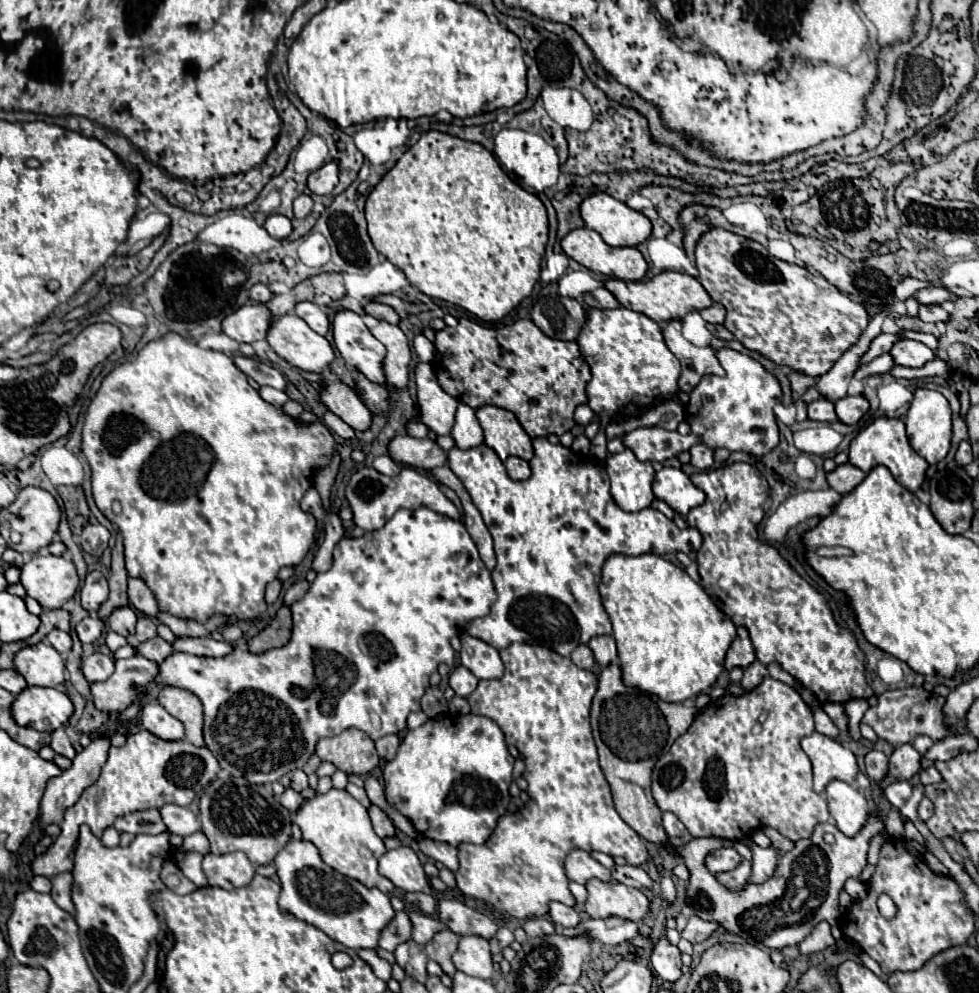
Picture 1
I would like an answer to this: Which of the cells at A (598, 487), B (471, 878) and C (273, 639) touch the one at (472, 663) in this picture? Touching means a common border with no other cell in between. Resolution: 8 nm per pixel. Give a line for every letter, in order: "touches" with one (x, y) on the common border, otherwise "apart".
A: touches (481, 640)
B: touches (502, 674)
C: apart

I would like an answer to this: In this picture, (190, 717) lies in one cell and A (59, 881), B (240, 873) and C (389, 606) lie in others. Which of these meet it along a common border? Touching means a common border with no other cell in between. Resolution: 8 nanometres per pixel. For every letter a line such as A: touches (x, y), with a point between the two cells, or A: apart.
A: apart
B: apart
C: touches (200, 705)

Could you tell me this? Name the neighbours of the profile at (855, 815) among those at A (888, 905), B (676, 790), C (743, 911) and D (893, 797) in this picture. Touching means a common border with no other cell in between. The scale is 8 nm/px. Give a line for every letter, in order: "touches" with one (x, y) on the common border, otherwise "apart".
A: apart
B: touches (827, 807)
C: touches (847, 835)
D: apart

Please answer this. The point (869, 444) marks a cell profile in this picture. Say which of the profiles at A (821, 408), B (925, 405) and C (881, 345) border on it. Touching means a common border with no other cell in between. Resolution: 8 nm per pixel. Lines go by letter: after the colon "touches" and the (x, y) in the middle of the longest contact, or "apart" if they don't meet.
A: apart
B: touches (911, 446)
C: apart

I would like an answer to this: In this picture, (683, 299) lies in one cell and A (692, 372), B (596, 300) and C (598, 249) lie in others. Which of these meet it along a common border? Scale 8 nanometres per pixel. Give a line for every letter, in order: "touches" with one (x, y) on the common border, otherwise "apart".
A: touches (671, 321)
B: touches (612, 294)
C: touches (624, 280)

